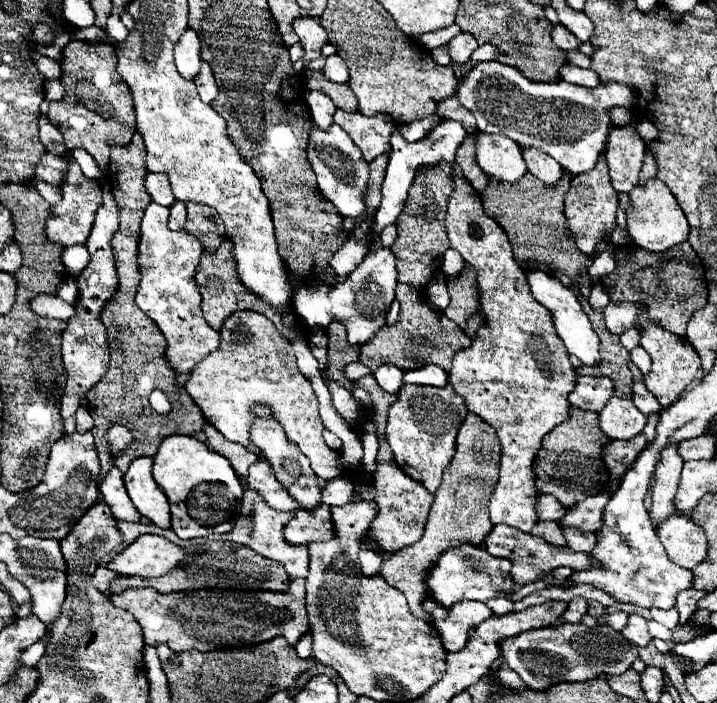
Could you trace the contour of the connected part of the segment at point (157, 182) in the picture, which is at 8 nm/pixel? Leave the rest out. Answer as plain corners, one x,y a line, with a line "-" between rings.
150,173
146,177
146,191
152,195
152,201
156,201
164,207
172,207
176,201
172,187
170,187
170,181
164,173

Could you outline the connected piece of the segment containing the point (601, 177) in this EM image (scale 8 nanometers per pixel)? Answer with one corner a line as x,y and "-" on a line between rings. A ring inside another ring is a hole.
602,153
592,171
572,177
570,191
564,197
564,213
568,217
568,229
572,231
576,245
582,253
590,255
596,249
596,245
608,241
612,229
616,229
616,211
618,211
618,207
614,207
616,201
618,201
618,193
610,183
606,153

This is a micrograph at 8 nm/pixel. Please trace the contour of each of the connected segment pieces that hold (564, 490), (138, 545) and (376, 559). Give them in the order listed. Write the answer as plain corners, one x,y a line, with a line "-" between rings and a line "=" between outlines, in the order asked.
570,407
570,415
542,441
542,447
532,465
536,475
536,489
540,493
552,493
568,509
588,495
600,493
608,487
608,471
602,461
602,447
610,439
598,427
598,413
=
142,535
132,545
128,545
118,557
108,563
108,569
118,575
138,575
138,577
158,577
164,575
188,555
188,549
180,549
158,535
=
362,549
362,551
360,551
360,565
362,565
362,573
364,573
364,575
378,573
378,571
380,571
380,565
382,565
382,555
376,553
376,551

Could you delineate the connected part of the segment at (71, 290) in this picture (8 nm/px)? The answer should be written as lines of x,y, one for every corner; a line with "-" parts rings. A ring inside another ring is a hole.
74,279
64,281
64,283
58,287
58,297
64,299
66,303
70,303
70,305
76,305
78,299
80,299
80,291
78,291
76,281
74,281

